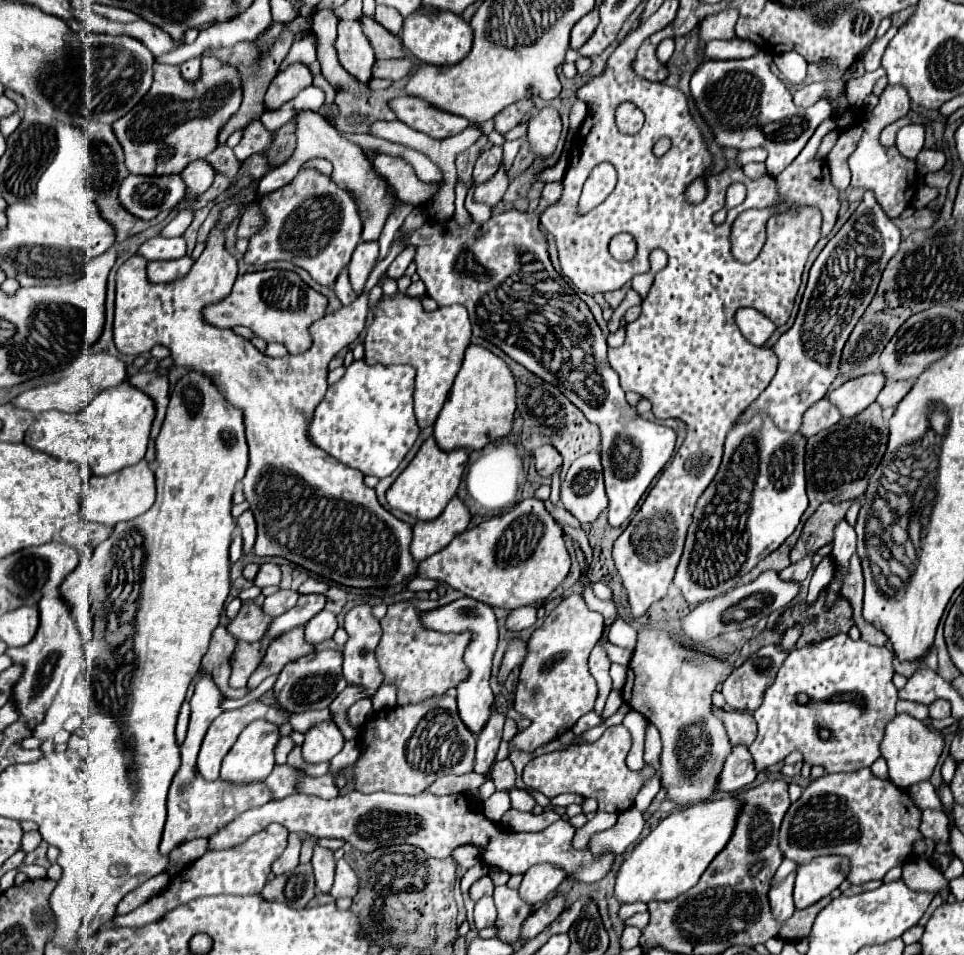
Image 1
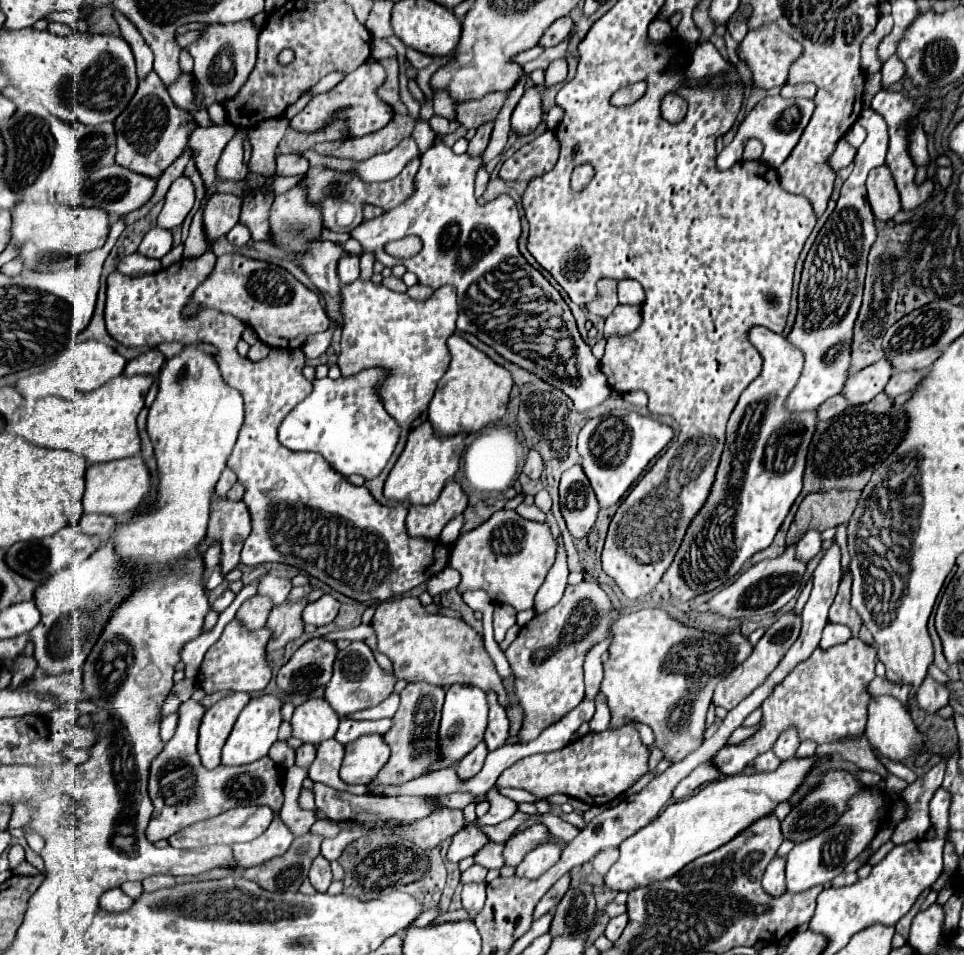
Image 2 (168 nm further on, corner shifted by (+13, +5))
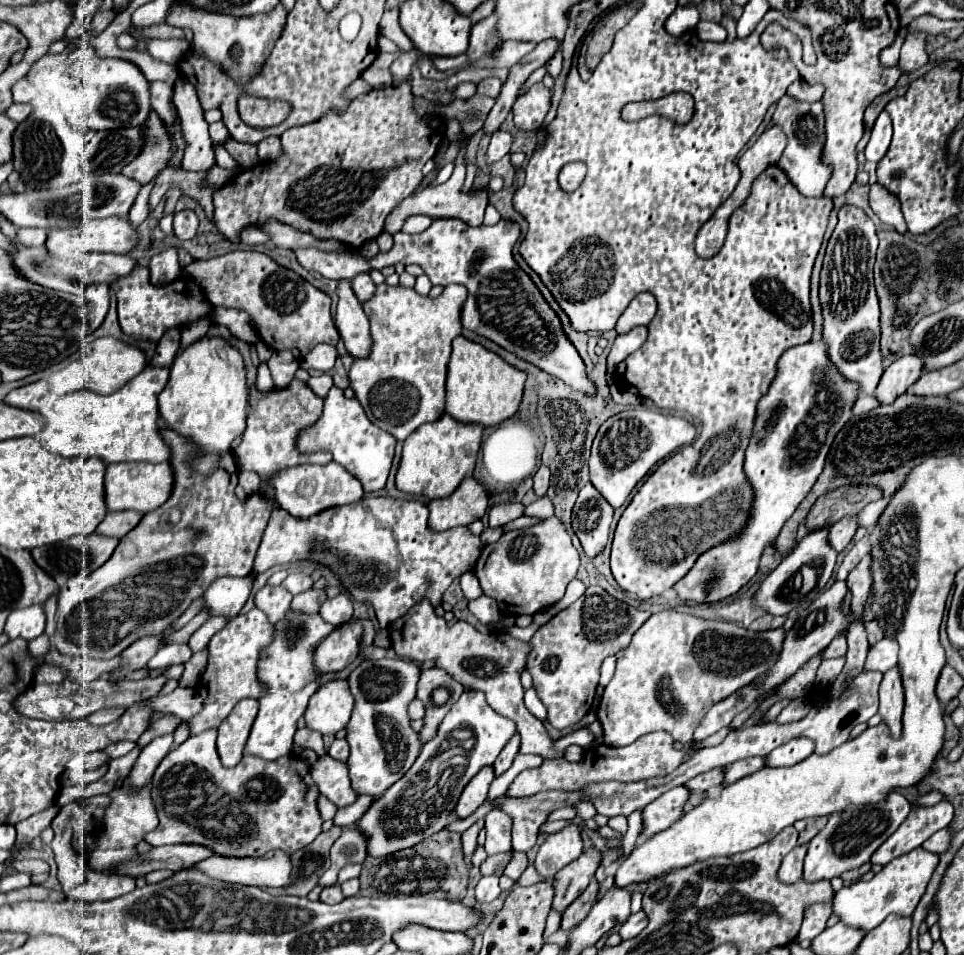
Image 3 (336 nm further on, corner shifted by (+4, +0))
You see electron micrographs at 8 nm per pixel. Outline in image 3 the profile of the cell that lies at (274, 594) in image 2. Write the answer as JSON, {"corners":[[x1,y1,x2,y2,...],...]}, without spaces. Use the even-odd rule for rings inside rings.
{"corners":[[291,573,283,581,283,585,285,585,287,591,291,591,293,595,297,595,297,593,303,593,303,591,311,589,313,587,313,579,309,575,305,575,305,573]]}

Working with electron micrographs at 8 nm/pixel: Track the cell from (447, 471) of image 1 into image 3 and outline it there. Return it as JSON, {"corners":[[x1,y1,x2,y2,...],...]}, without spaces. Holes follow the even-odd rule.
{"corners":[[447,413,433,423,423,423,403,443,401,463,397,469,397,489,411,495,425,495,427,499,447,497,459,487,463,477,473,471,481,447,481,435,481,425,455,421]]}

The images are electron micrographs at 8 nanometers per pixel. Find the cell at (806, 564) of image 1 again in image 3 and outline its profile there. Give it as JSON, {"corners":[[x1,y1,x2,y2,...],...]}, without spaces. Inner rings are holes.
{"corners":[[857,515,855,517,843,517,841,521,837,521,835,525,831,525,831,531,829,531,829,541,833,543,833,549,837,549,837,551,843,551,849,543,851,543,851,539,853,539,853,535,855,535,855,531,859,529,859,519,857,519]]}

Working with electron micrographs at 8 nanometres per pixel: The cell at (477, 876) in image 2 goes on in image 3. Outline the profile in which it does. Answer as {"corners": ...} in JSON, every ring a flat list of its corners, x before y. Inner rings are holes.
{"corners":[[513,851,487,857,487,859,481,863,481,873,483,873,483,875,503,875,503,869,505,869,507,863,511,861,511,855,513,855]]}

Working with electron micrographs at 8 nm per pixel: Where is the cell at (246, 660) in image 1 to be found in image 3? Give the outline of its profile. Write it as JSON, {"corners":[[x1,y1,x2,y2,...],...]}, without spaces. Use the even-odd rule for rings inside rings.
{"corners":[[251,609,249,613,241,613,231,619,219,633,215,633,209,641,209,659,205,673,197,685,197,693,203,699,203,709,187,719,189,735,199,735,205,729,217,729,221,721,231,713,237,701,245,697,261,697,263,689,255,677,255,667,259,659,259,649,273,639,273,625,267,615,259,609]]}

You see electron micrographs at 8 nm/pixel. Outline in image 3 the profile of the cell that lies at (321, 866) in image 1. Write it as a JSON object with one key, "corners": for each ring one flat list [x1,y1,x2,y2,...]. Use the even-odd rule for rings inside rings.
{"corners":[[333,885,333,887,327,887,321,891,321,901,327,903,327,905,335,905,335,903,341,903,345,899,345,895,341,893,339,885]]}

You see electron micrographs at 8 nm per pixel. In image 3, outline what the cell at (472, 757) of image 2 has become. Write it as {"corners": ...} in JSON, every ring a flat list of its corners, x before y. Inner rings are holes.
{"corners":[[485,767,485,771,479,771,479,775,475,775,469,781,469,785,465,787,465,791,457,803,457,809,455,809,457,819,465,819,475,813,475,809,487,799,487,789,493,779,495,779,493,767]]}

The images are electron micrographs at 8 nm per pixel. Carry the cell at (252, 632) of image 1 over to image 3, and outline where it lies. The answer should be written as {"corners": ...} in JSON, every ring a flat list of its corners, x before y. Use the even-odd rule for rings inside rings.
{"corners":[[265,585,261,591,257,591,255,605,257,605,257,609,261,609,269,615,271,623,277,623,277,619,281,619,281,615,285,615,285,611,289,609,291,599,293,599,293,595,283,585,277,585,277,587]]}

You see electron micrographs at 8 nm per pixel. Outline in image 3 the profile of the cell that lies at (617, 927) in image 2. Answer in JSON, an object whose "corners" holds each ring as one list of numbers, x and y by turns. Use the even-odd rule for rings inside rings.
{"corners":[[643,911,633,913,633,915,629,915,629,919,621,925,619,933,621,933,623,939,633,939,635,935,639,935,639,933,645,929,647,923,649,923,649,919,647,919,647,915,645,915]]}

